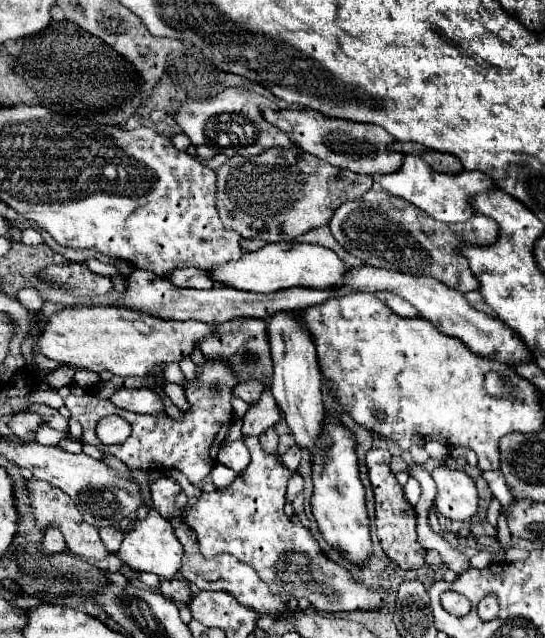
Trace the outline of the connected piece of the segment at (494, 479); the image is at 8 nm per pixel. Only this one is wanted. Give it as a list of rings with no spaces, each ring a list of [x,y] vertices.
[[[500,470],[483,471],[482,476],[486,478],[492,494],[498,498],[498,502],[500,502],[502,508],[510,508],[516,502],[516,498],[512,498],[510,488],[506,486],[506,478],[504,478],[504,474]]]

